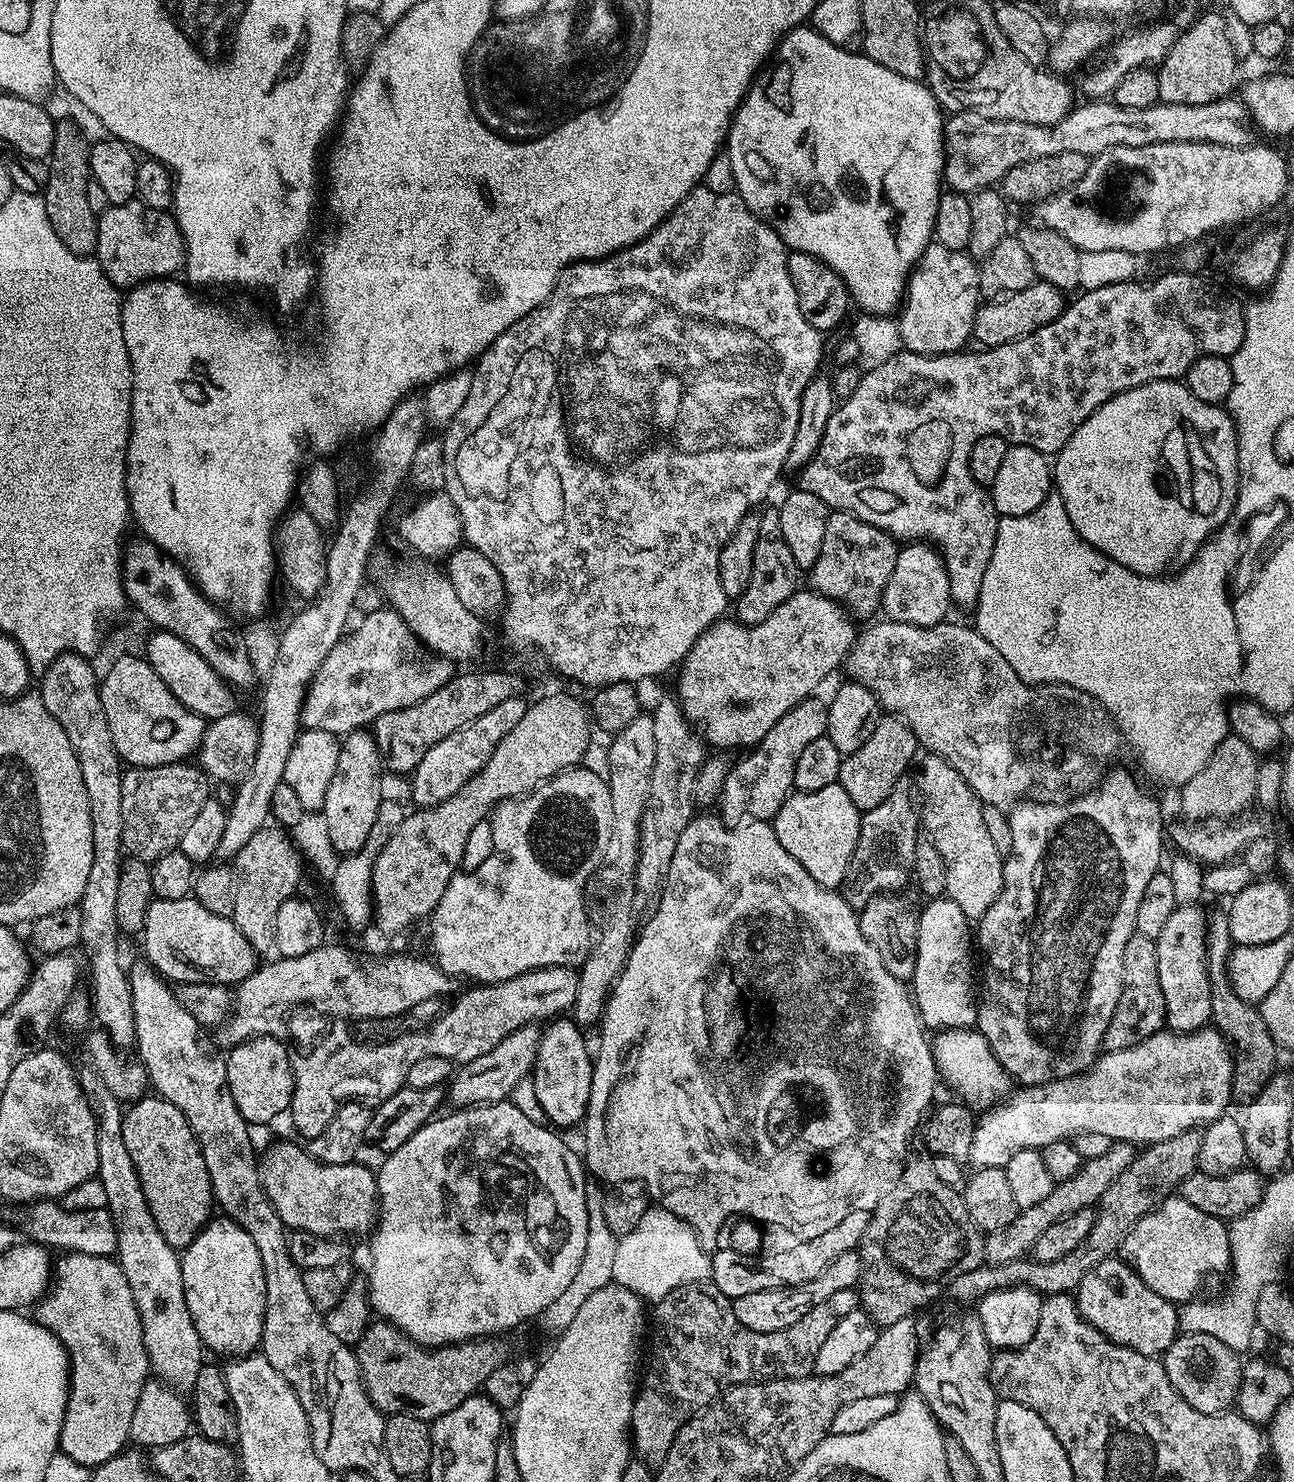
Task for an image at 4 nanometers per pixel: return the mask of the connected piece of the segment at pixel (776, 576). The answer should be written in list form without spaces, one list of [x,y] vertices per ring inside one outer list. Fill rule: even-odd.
[[[779,507],[767,508],[763,509],[760,518],[760,537],[754,546],[754,566],[750,566],[750,582],[741,596],[735,597],[734,600],[734,616],[741,624],[753,625],[762,622],[798,590],[798,569],[794,562],[794,554],[790,554],[790,546],[786,546],[782,538]]]

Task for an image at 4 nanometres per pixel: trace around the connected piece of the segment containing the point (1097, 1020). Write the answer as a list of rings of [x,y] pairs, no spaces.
[[[1112,772],[1101,779],[1099,785],[1083,794],[1075,797],[1077,800],[1068,800],[1065,804],[1028,804],[1029,802],[1020,802],[1015,805],[1007,813],[1010,822],[1010,834],[1012,835],[1012,850],[1007,853],[1004,862],[1004,881],[1002,882],[1002,890],[998,894],[998,898],[994,902],[994,906],[990,906],[990,910],[986,910],[984,917],[978,922],[977,930],[974,932],[974,944],[978,949],[978,956],[984,959],[984,1000],[979,1001],[978,1011],[976,1013],[975,1027],[984,1035],[986,1042],[990,1046],[990,1050],[998,1058],[998,1062],[1003,1066],[1005,1072],[1013,1081],[1019,1082],[1021,1085],[1029,1084],[1049,1084],[1051,1080],[1065,1080],[1071,1076],[1079,1076],[1081,1072],[1088,1071],[1093,1064],[1096,1063],[1102,1052],[1104,1043],[1104,1035],[1106,1034],[1106,1026],[1110,1026],[1110,1018],[1114,1014],[1114,1010],[1118,1006],[1118,998],[1122,998],[1122,990],[1124,989],[1124,971],[1122,970],[1122,958],[1126,954],[1126,942],[1130,942],[1130,938],[1136,935],[1136,919],[1138,918],[1138,902],[1142,902],[1142,894],[1146,890],[1146,885],[1150,883],[1150,878],[1154,878],[1156,872],[1161,871],[1160,855],[1164,852],[1164,816],[1160,813],[1160,804],[1148,792],[1140,789],[1140,784],[1128,772]]]

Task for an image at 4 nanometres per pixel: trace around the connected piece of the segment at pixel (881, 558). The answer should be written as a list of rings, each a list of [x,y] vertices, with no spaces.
[[[829,511],[826,538],[822,538],[820,557],[810,570],[811,591],[836,601],[857,621],[871,621],[875,617],[872,615],[881,607],[886,582],[890,582],[890,574],[894,574],[897,551],[898,544],[894,537],[878,526],[862,522],[851,512]]]

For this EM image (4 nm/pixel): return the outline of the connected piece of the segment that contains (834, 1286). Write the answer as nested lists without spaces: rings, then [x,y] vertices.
[[[859,1251],[847,1252],[834,1258],[818,1278],[814,1278],[805,1284],[799,1284],[797,1288],[771,1288],[770,1290],[758,1290],[755,1294],[742,1294],[732,1302],[734,1318],[746,1326],[746,1330],[758,1330],[759,1332],[773,1332],[774,1330],[786,1330],[786,1326],[794,1326],[802,1314],[810,1314],[818,1302],[826,1302],[830,1294],[838,1290],[850,1290],[860,1283],[862,1274],[862,1262]]]

